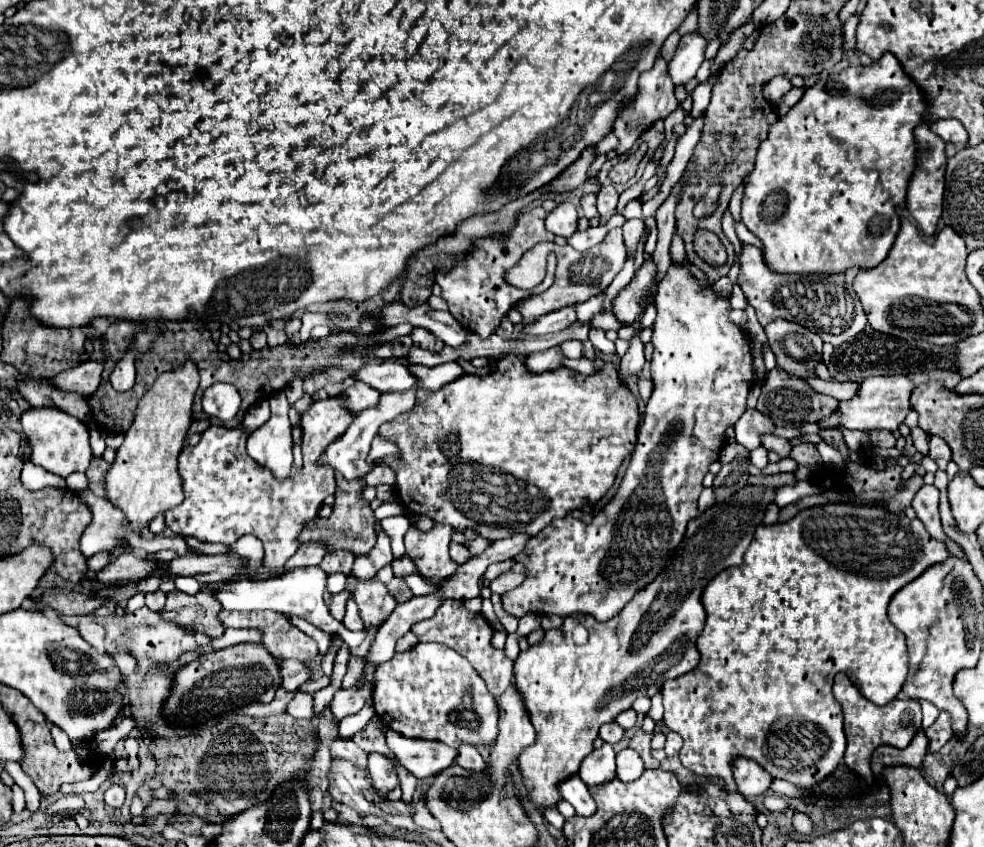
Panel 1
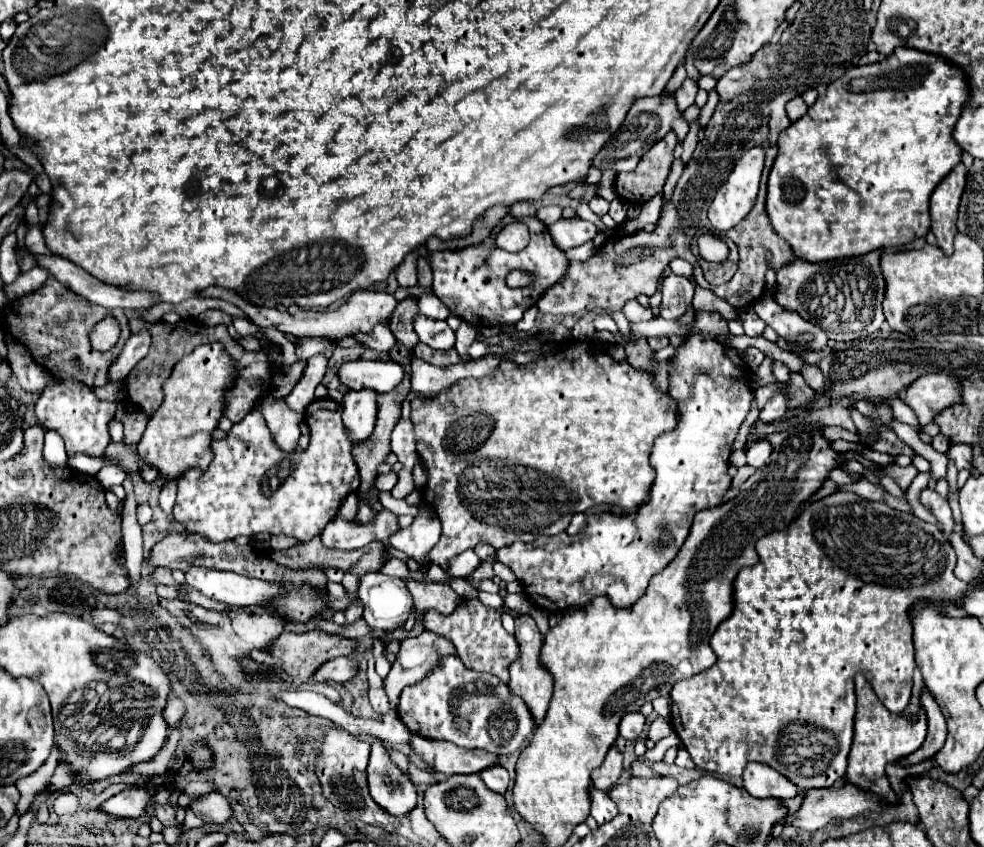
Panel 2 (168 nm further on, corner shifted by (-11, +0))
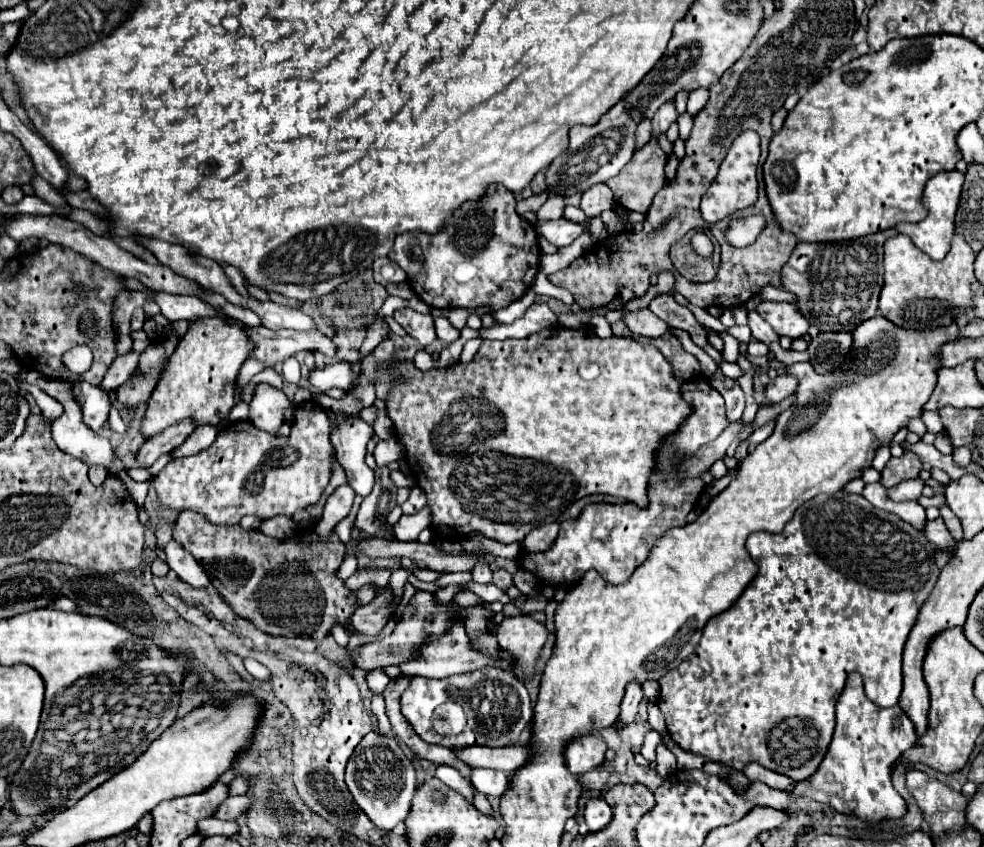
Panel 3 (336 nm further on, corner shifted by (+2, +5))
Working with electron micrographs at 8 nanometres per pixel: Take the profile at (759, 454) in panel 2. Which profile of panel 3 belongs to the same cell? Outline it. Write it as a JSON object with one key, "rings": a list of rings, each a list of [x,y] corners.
{"rings":[[[770,421],[770,423],[766,423],[764,427],[756,429],[748,439],[744,439],[744,443],[748,443],[748,445],[760,445],[760,443],[772,433],[772,429],[774,429],[774,421]]]}

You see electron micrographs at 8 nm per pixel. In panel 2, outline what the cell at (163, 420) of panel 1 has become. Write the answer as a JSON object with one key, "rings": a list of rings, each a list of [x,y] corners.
{"rings":[[[221,342],[203,344],[183,356],[165,386],[165,400],[143,432],[137,450],[141,462],[153,464],[161,472],[161,482],[179,478],[187,468],[207,468],[213,452],[213,430],[219,426],[225,410],[225,390],[237,378],[237,362],[225,352]]]}

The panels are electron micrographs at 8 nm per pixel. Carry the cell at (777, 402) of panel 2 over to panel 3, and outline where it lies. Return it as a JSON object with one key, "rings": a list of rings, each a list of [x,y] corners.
{"rings":[[[782,375],[772,379],[766,387],[764,387],[764,395],[770,403],[780,403],[782,399],[786,399],[788,395],[792,395],[798,387],[798,381],[792,375]]]}

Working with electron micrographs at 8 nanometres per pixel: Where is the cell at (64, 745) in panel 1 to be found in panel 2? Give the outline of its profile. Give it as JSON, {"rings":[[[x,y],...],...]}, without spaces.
{"rings":[[[54,743],[51,756],[47,758],[47,762],[45,762],[35,774],[29,774],[27,778],[21,778],[21,780],[15,784],[17,790],[21,792],[21,798],[19,798],[21,802],[17,804],[17,814],[19,814],[19,816],[27,814],[27,810],[31,808],[33,798],[47,788],[49,778],[53,776],[55,768],[57,768],[59,754],[59,748],[57,748],[57,745]]]}

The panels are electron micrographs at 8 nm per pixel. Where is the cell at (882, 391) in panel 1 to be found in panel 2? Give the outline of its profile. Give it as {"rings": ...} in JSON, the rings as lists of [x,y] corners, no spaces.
{"rings":[[[925,374],[923,378],[919,378],[919,382],[915,382],[915,386],[909,386],[907,392],[903,394],[903,402],[907,406],[911,406],[919,418],[919,424],[925,426],[929,424],[941,410],[955,406],[961,400],[961,378],[951,376],[951,374]]]}

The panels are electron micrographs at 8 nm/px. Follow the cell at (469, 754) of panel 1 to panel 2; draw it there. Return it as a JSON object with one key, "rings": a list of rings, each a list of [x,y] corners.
{"rings":[[[493,766],[493,770],[483,770],[483,774],[479,774],[481,780],[485,782],[485,786],[497,794],[505,794],[507,786],[509,786],[509,774],[503,766]]]}

